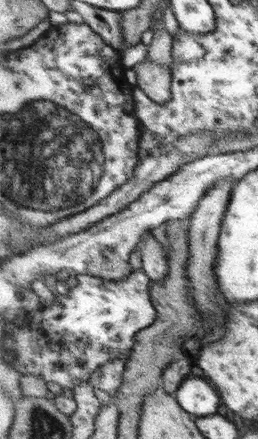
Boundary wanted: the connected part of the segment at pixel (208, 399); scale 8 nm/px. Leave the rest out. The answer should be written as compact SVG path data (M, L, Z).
M194 375L182 383L175 395L181 405L195 417L199 415L198 418L219 413L219 407L223 403L219 391L207 379Z

